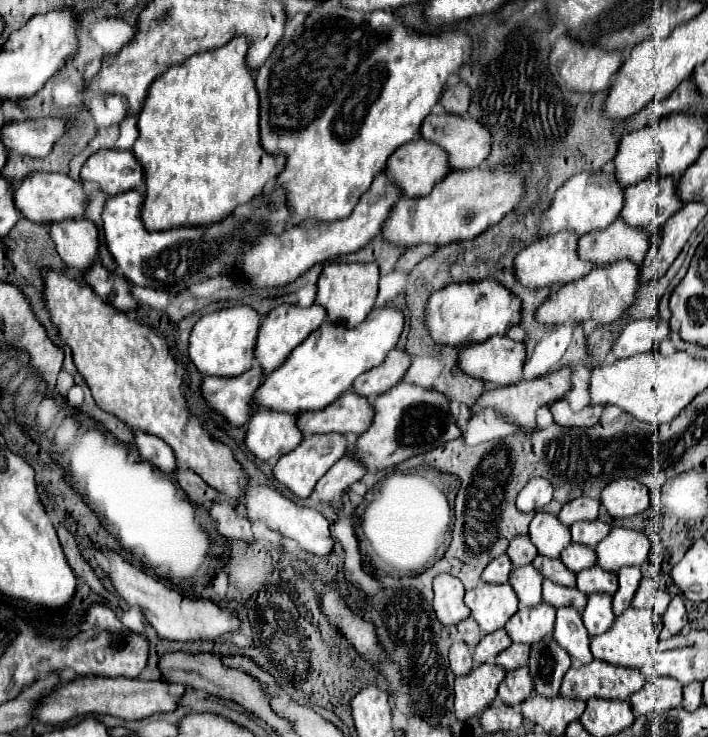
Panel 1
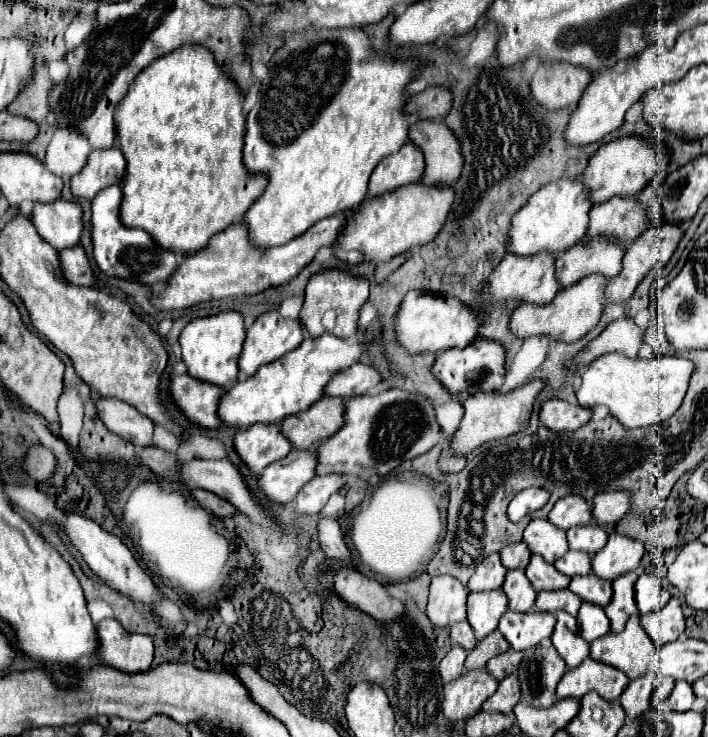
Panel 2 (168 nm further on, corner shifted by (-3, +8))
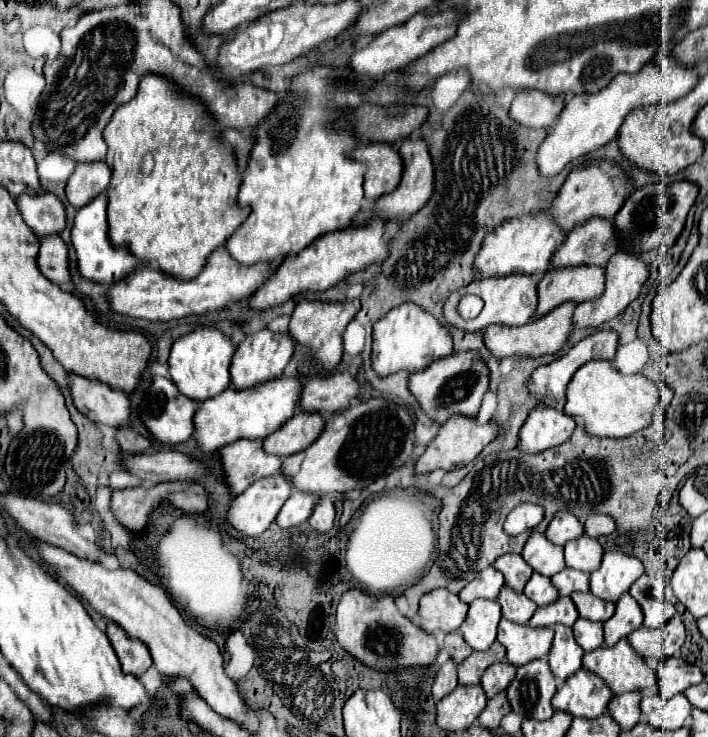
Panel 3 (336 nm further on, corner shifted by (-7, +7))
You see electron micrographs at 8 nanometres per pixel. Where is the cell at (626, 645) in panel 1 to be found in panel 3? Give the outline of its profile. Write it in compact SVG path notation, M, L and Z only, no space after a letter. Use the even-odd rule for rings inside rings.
M620 640L616 646L600 646L598 650L586 652L582 668L602 678L610 686L614 696L624 692L644 692L647 695L658 693L656 674L650 670L630 646L628 640Z

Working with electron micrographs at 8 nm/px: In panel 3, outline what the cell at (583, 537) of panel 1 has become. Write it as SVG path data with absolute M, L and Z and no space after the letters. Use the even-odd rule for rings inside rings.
M582 534L578 540L572 540L564 546L564 560L568 568L574 570L582 570L586 574L592 574L602 560L604 548L600 546L598 540L588 538L586 534Z

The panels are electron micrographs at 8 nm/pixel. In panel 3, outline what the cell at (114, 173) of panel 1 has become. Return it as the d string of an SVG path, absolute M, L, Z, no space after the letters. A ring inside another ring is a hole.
M106 162L78 164L66 182L66 198L74 208L82 208L108 188L110 166Z

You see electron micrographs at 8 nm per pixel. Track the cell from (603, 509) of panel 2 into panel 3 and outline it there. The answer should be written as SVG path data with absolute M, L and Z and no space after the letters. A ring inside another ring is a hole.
M592 514L588 516L588 520L584 522L584 534L588 534L590 538L600 538L600 536L608 536L614 532L614 520L606 514Z

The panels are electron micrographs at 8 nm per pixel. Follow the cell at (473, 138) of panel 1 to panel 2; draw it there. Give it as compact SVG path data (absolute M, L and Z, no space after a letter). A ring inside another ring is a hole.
M418 121L410 127L410 141L414 141L426 157L426 171L422 181L428 185L448 185L454 183L456 177L460 177L460 167L464 167L464 157L460 155L460 143L456 141L456 135L444 121Z

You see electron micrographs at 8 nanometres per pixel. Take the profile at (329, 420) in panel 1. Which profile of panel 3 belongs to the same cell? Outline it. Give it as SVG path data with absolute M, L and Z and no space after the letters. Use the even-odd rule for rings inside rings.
M296 412L280 430L262 440L264 452L286 458L306 450L322 432L326 420L318 412Z

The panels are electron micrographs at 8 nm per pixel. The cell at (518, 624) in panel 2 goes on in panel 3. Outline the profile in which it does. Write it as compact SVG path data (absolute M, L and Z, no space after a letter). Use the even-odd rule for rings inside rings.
M502 620L498 626L498 642L506 648L506 660L516 668L524 662L544 658L550 650L552 634L552 628L518 626L508 620Z

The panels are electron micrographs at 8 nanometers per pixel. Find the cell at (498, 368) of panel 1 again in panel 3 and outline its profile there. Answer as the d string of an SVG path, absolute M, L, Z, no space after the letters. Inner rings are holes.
M456 352L438 362L432 362L428 368L410 374L408 390L420 404L422 412L436 424L444 424L446 418L454 414L476 416L482 396L488 390L488 368L478 358L476 352Z

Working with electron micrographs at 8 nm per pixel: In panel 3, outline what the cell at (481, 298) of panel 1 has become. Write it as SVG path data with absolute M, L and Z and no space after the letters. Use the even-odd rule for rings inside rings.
M402 304L388 312L384 318L374 322L372 326L372 370L386 378L394 372L408 370L418 372L430 366L434 360L452 354L452 338L448 328L438 324L432 314L414 304Z

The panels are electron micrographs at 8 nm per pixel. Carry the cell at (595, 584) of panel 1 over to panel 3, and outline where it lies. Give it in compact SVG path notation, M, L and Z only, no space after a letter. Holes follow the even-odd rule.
M576 592L570 598L576 604L580 618L586 618L586 620L592 620L592 622L606 622L614 614L612 602L602 602L600 598L592 598L590 592L586 592L586 594Z

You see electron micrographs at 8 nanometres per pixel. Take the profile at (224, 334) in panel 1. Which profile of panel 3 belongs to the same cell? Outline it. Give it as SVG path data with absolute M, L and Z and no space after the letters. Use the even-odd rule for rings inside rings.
M198 326L196 330L178 338L168 356L168 372L170 380L176 384L180 394L190 400L202 402L214 398L230 386L230 362L234 356L234 344L214 326Z

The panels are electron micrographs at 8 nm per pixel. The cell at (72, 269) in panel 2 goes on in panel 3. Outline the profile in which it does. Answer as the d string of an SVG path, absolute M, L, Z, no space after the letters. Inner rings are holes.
M48 234L40 238L40 250L36 256L40 272L54 284L70 282L68 274L68 248L58 234Z

